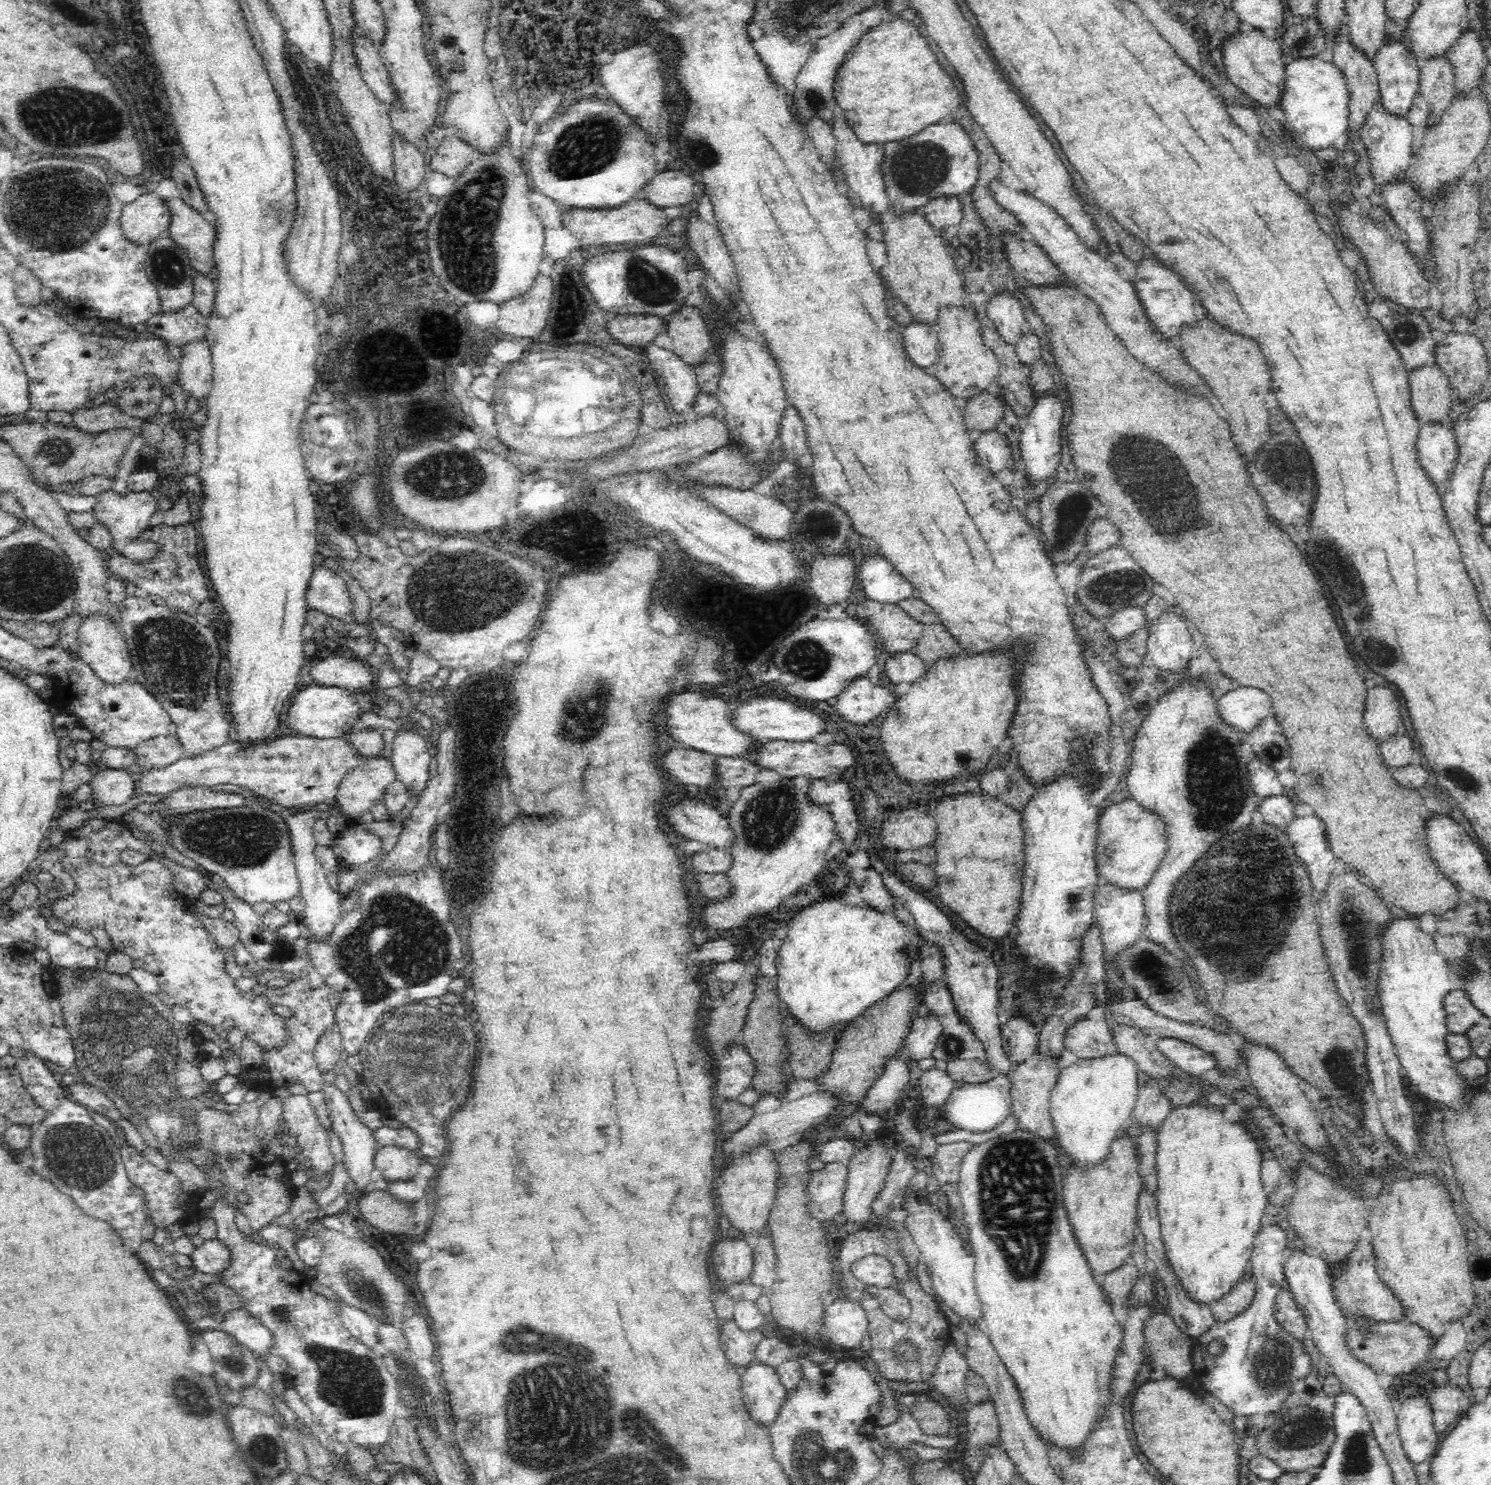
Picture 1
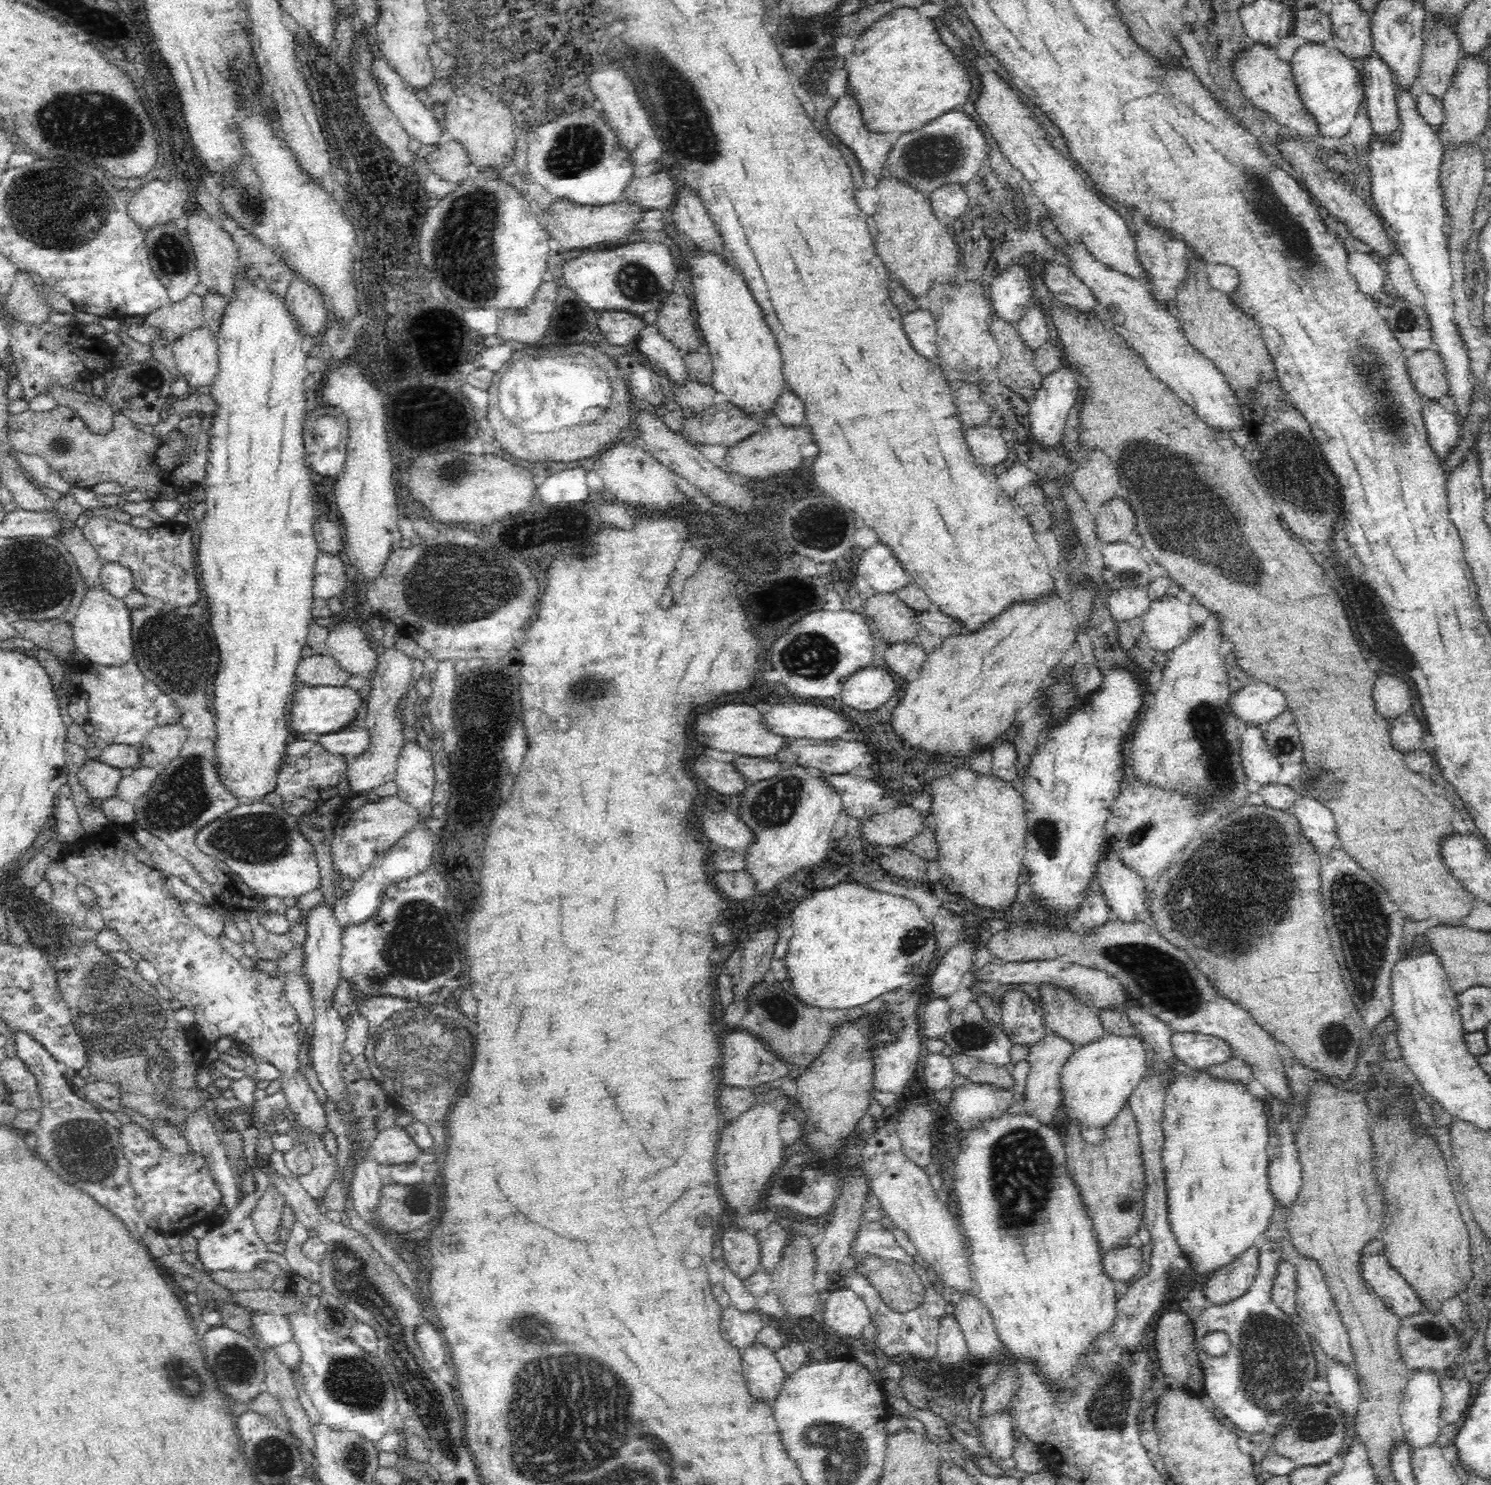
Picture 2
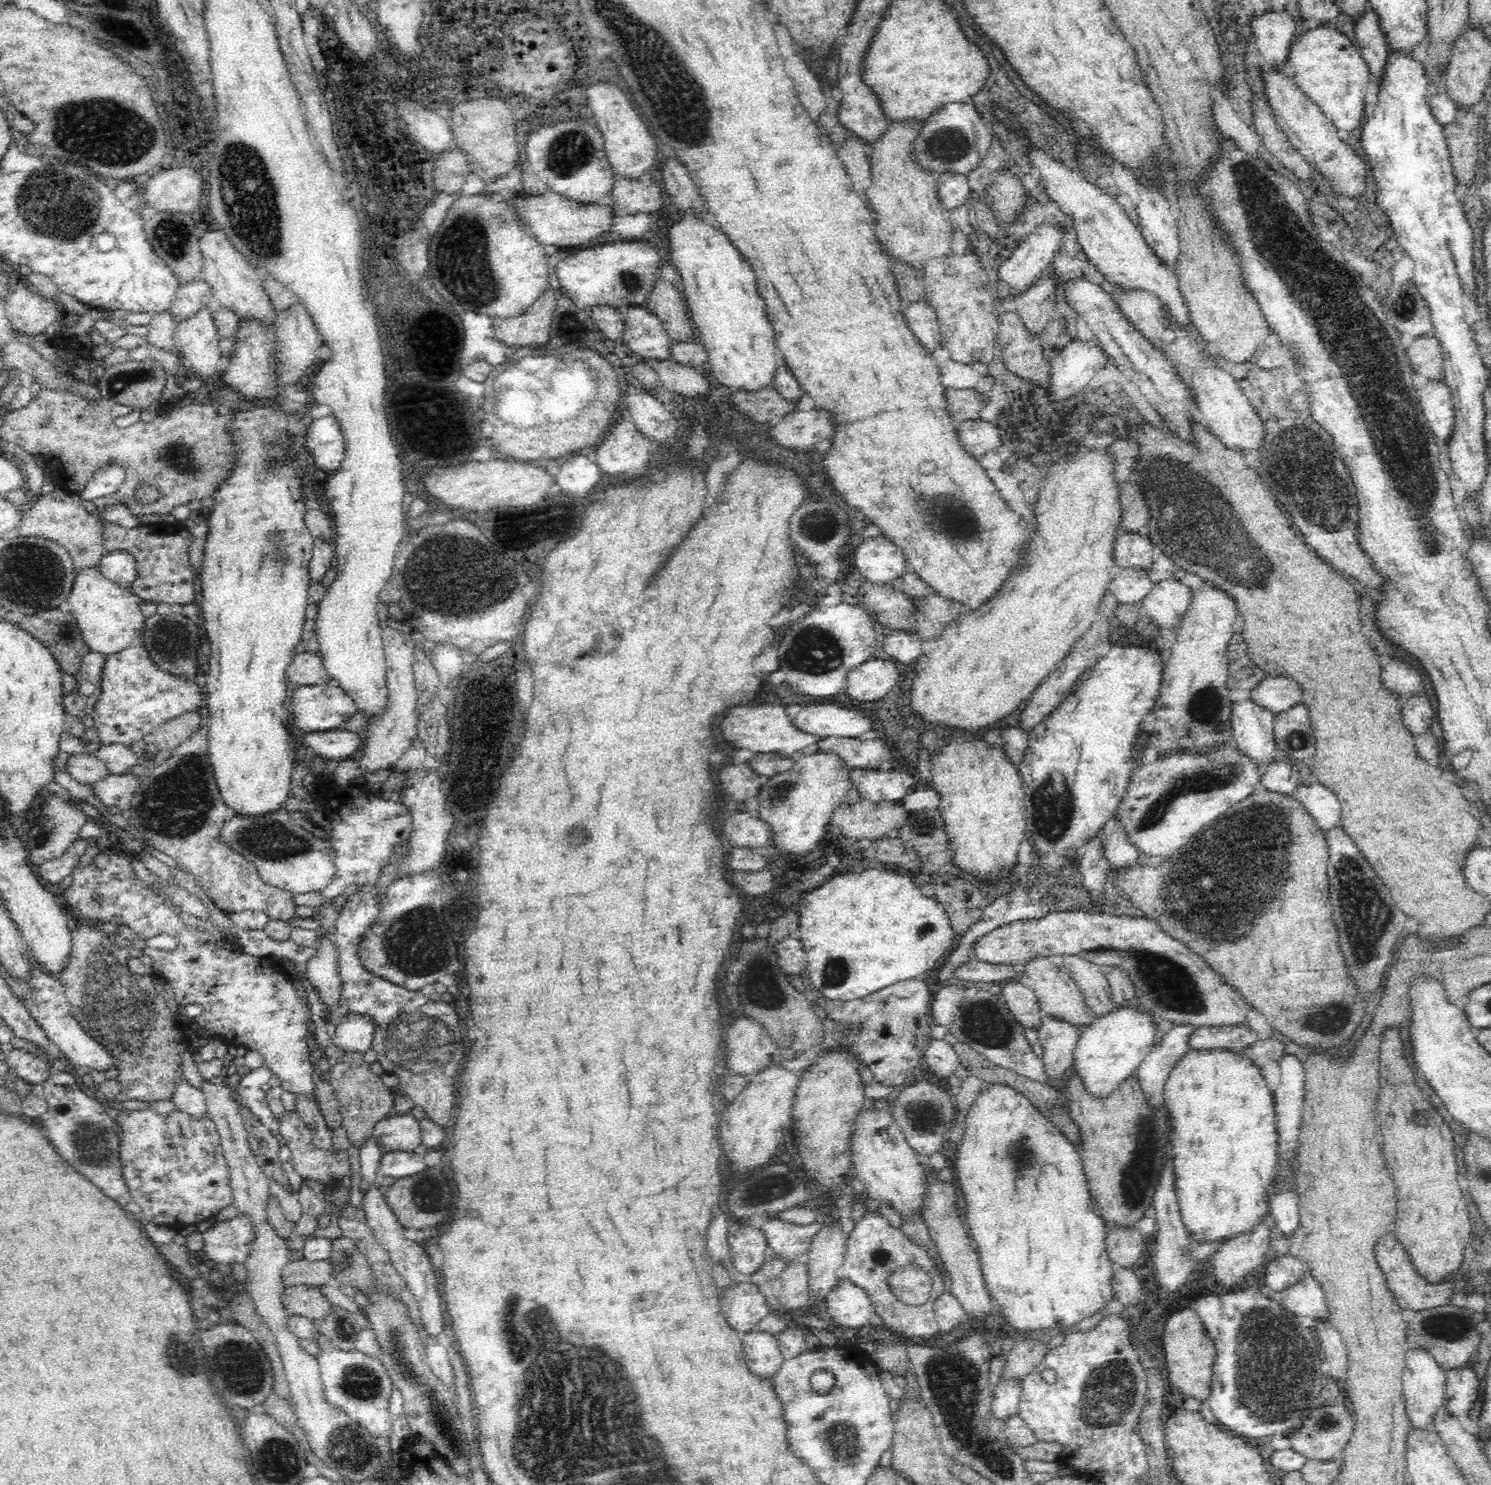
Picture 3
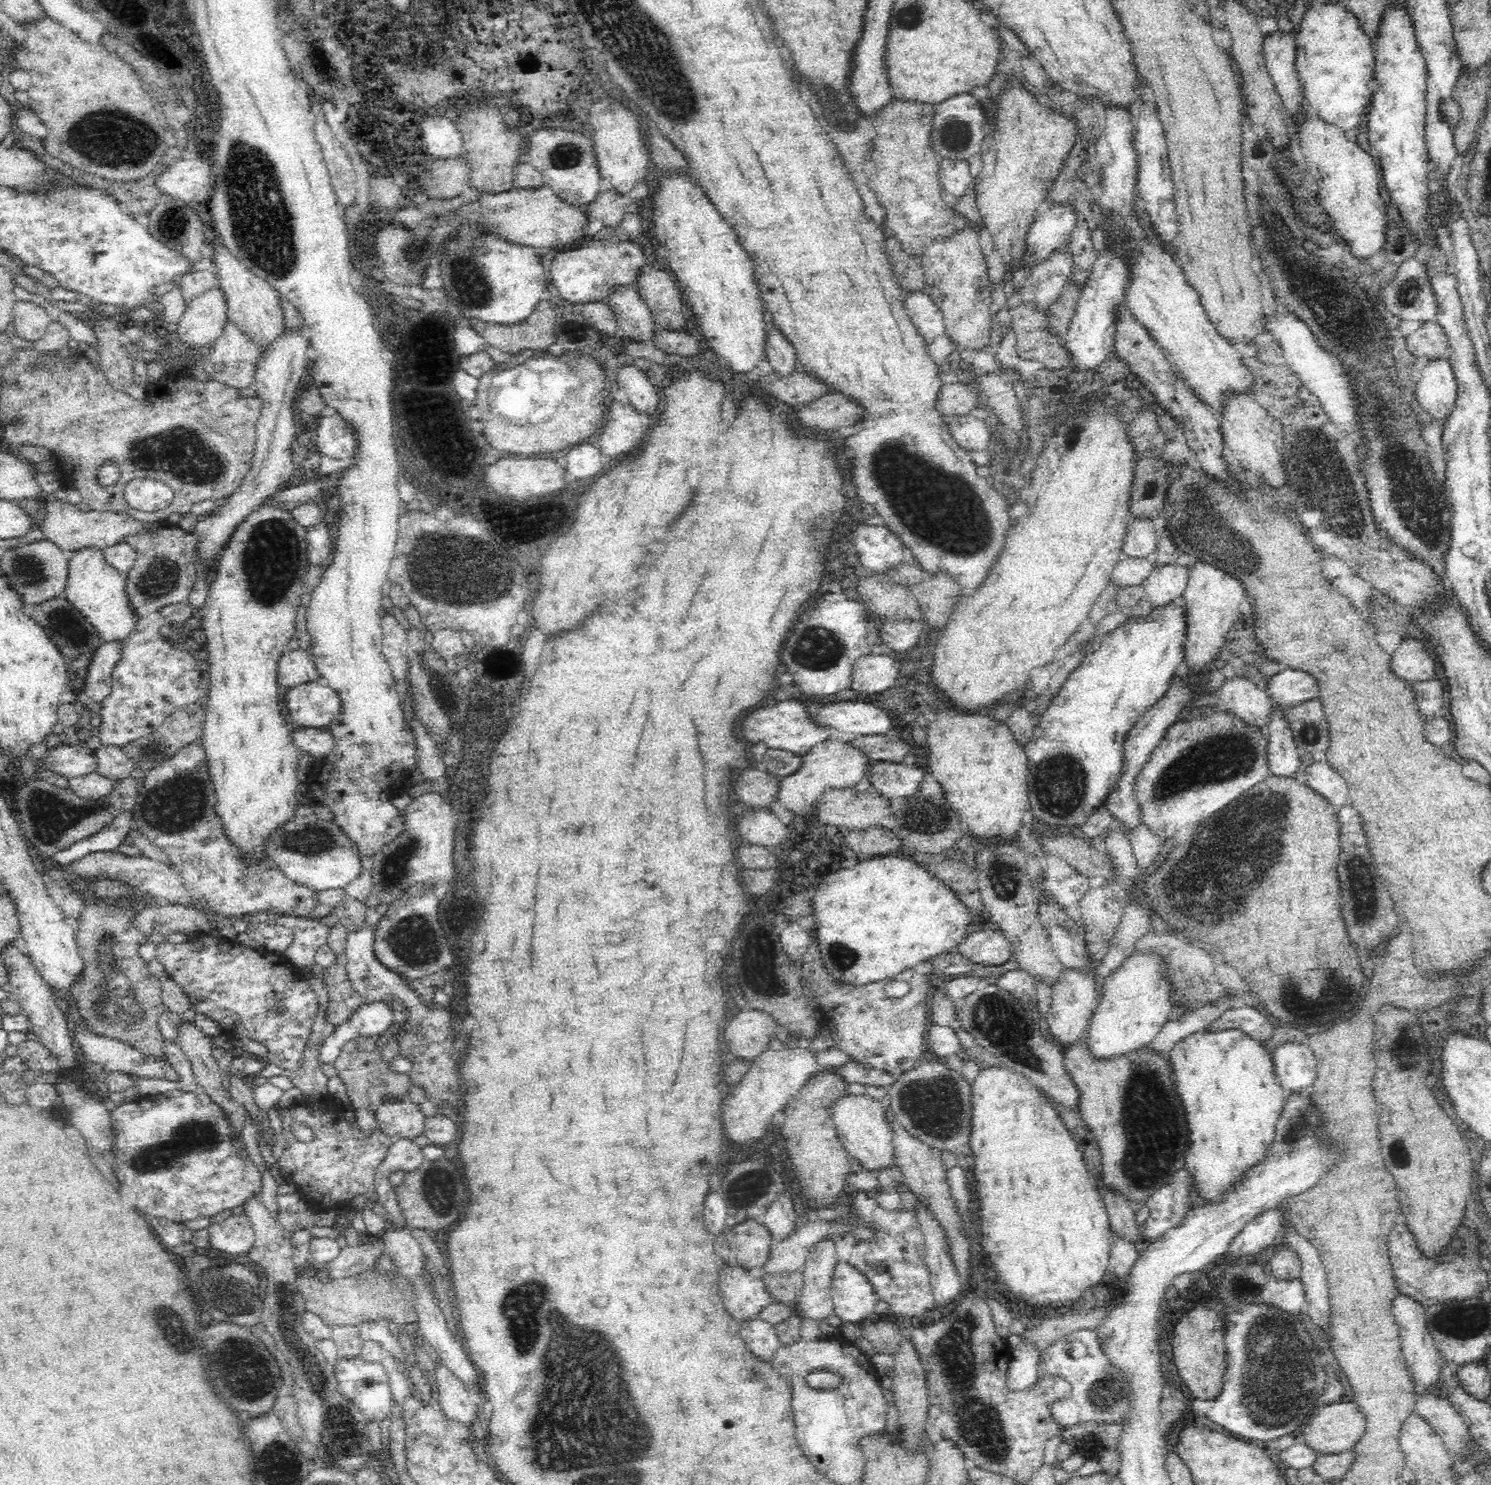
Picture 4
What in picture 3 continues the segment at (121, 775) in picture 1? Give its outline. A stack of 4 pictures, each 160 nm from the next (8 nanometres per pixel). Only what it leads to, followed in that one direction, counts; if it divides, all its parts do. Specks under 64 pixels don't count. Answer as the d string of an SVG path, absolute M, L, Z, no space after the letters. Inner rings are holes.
M72 753L66 760L66 770L80 784L95 783L108 776L106 765L95 753Z

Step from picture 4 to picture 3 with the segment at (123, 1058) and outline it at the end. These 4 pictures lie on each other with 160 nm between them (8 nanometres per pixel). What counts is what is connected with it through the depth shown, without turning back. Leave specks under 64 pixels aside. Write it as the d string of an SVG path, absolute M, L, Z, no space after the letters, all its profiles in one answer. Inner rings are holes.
M37 964L32 966L32 984L17 982L17 980L9 978L5 970L4 977L6 977L10 989L14 990L18 998L25 1002L31 1016L41 1026L46 1036L64 1053L63 1059L69 1062L70 1068L84 1066L94 1071L118 1068L121 1064L120 1057L116 1057L107 1046L100 1044L92 1036L89 1036L84 1031L84 1028L75 1020L75 1017L71 1014L73 1007L68 1003L67 996L65 995L64 985L57 977L45 974L45 972L39 969Z

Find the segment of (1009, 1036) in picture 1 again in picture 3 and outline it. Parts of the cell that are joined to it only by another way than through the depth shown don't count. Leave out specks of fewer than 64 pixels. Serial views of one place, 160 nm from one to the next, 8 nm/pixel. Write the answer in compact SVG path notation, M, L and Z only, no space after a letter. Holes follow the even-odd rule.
M1008 981L1000 992L1016 1020L1025 1028L1041 1025L1042 1014L1038 997L1030 985L1025 985L1022 981Z

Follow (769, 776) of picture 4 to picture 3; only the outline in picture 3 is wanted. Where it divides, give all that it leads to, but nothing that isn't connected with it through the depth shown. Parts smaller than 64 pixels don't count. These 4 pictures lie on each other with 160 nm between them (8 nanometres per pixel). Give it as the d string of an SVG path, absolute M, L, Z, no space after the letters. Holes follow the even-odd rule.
M747 762L739 766L724 764L724 772L720 774L718 784L724 784L724 791L729 792L732 798L740 804L748 798L758 798L762 792L762 786L770 780L770 777L758 774Z

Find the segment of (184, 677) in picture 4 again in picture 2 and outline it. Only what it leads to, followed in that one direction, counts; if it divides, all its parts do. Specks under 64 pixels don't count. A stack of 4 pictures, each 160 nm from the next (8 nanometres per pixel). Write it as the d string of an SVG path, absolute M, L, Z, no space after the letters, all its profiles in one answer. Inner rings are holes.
M136 660L124 664L101 666L100 664L84 665L80 685L90 693L88 698L88 723L94 727L93 734L105 740L106 744L138 744L153 728L173 725L179 722L184 714L180 703L162 691L154 681L148 680Z

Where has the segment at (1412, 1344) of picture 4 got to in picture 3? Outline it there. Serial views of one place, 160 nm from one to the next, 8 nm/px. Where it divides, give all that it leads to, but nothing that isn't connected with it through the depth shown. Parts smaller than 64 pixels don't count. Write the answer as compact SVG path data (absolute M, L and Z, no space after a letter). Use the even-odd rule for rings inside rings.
M1406 1347L1403 1370L1403 1393L1406 1397L1406 1413L1412 1428L1420 1427L1434 1431L1432 1415L1445 1404L1446 1369L1438 1364L1432 1353L1424 1347Z

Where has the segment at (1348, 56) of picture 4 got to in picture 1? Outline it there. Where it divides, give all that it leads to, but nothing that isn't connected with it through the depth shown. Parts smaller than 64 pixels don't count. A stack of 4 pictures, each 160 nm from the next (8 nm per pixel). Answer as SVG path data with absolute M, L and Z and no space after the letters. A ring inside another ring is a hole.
M1318 56L1287 60L1285 74L1286 89L1280 108L1286 116L1284 130L1301 148L1314 151L1332 147L1336 139L1348 130L1351 104L1346 74L1335 62L1326 62Z

